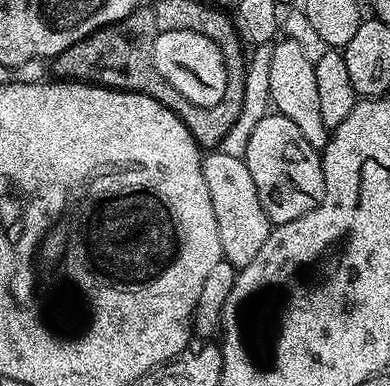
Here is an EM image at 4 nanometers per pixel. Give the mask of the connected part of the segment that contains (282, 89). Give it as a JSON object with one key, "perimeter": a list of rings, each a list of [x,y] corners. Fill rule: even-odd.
{"perimeter":[[[280,38],[272,44],[272,57],[270,58],[271,107],[279,115],[290,118],[290,122],[294,122],[294,126],[298,126],[298,130],[302,130],[302,135],[306,137],[306,142],[310,142],[310,146],[314,146],[317,150],[322,150],[328,145],[330,129],[326,126],[326,122],[322,122],[322,109],[320,109],[318,103],[318,81],[314,79],[315,69],[313,57],[311,55],[308,57],[304,53],[304,48],[298,41]]]}

